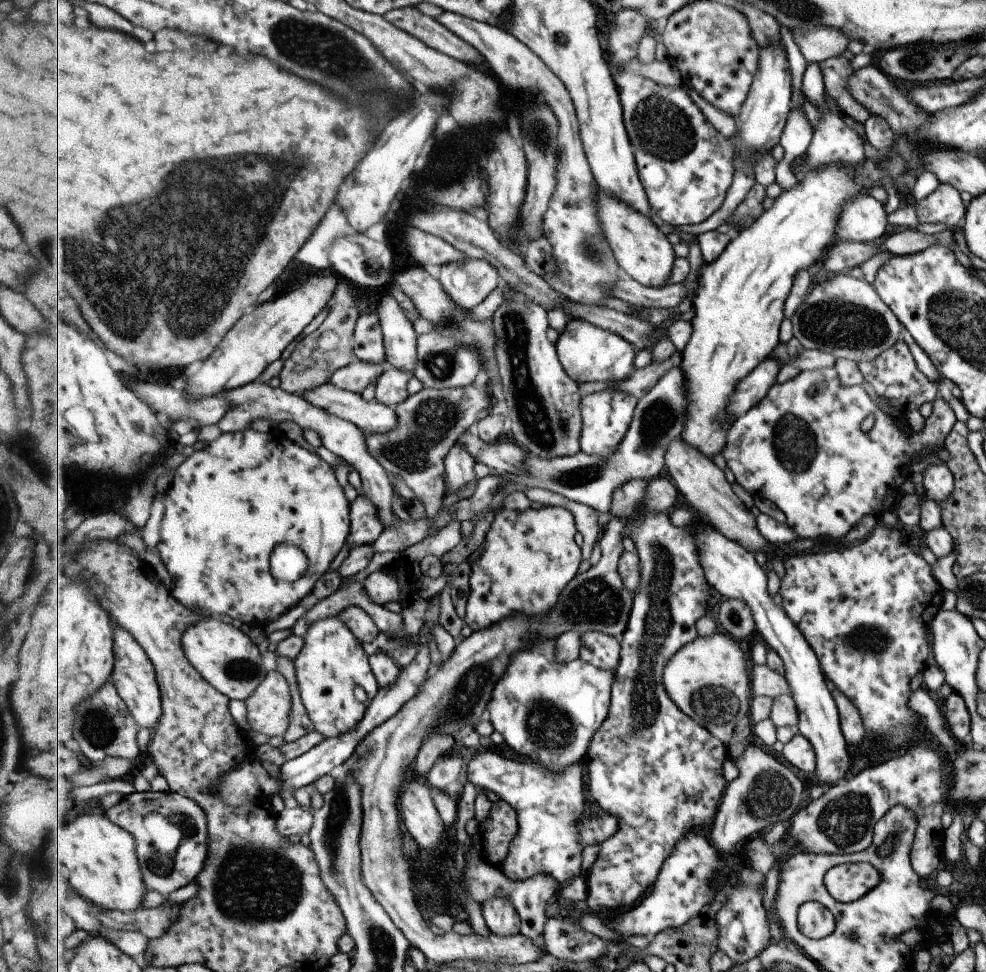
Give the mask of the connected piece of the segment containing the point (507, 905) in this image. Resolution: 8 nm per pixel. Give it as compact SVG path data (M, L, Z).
M496 895L482 904L482 911L493 935L512 937L522 934L522 920L509 897Z

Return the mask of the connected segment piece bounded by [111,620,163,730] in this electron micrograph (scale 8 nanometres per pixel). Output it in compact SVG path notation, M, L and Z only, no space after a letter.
M115 620L114 626L114 674L111 678L121 698L125 700L129 710L141 727L155 730L162 718L162 692L158 683L158 673L154 661L150 659L146 649L122 624Z

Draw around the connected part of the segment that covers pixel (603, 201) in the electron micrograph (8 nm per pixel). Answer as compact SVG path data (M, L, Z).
M601 188L598 192L601 193L598 208L601 209L602 229L624 274L638 280L643 286L663 288L668 284L677 258L666 233L655 225L649 216L630 207L630 204L608 195L605 191L602 192Z

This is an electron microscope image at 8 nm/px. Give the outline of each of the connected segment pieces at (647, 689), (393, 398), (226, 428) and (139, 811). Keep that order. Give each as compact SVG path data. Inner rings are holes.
M633 479L632 481L627 482L627 484L624 484L619 490L616 490L613 495L611 514L613 514L613 516L617 515L621 518L628 518L628 521L632 526L630 529L630 537L633 542L635 542L636 553L641 559L642 583L634 598L630 623L627 625L626 631L620 638L622 643L622 659L620 665L616 668L617 679L615 679L612 688L610 715L607 716L606 722L602 724L602 727L598 730L598 734L595 735L594 739L591 741L590 751L587 752L585 758L585 774L588 776L586 781L588 781L587 787L591 798L597 802L605 814L613 815L620 820L618 831L600 846L601 850L599 851L599 858L597 858L597 862L595 862L587 876L588 906L594 914L602 914L602 912L615 910L615 908L623 910L623 906L633 906L637 900L641 901L641 898L644 898L643 894L645 894L653 884L657 884L663 865L666 863L669 856L671 856L675 845L694 829L700 829L703 835L707 835L707 838L710 838L711 828L714 826L715 817L718 815L723 795L728 786L724 774L726 760L729 758L726 744L722 740L719 740L708 728L705 728L705 726L699 724L690 716L687 716L687 713L684 713L682 709L679 708L679 705L671 698L671 696L669 696L664 683L664 668L666 667L666 664L671 660L671 657L675 656L675 654L677 654L677 652L679 652L684 646L697 640L697 637L699 636L698 622L706 615L709 605L713 603L718 594L709 584L705 569L702 567L701 557L698 553L698 542L694 537L694 531L696 530L692 526L673 526L668 516L670 512L652 513L649 511L644 505L648 484L648 481Z
M390 366L378 378L375 389L374 400L386 404L390 407L399 406L411 395L409 392L409 382L413 380L413 374Z
M250 382L243 386L229 389L222 392L231 405L231 410L226 412L226 415L217 422L217 427L221 433L236 433L243 429L250 428L255 420L263 420L263 418L280 422L296 422L301 429L312 429L321 438L321 442L331 452L338 454L345 462L355 468L361 476L361 486L363 493L368 500L374 504L379 516L383 521L384 528L393 528L400 519L393 512L393 486L389 482L389 475L385 467L377 462L374 456L370 455L369 447L367 446L366 434L364 431L354 425L353 422L333 416L320 408L317 408L313 403L304 399L301 395L296 395L287 392L283 387L273 388L266 382Z
M174 790L135 792L104 813L136 838L138 857L149 890L157 890L166 898L201 876L210 853L210 841L208 816L195 799Z

